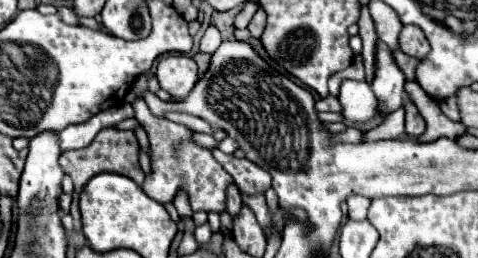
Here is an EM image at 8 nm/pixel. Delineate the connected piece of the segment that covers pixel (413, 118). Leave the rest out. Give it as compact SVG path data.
M411 100L405 102L405 132L409 136L421 136L425 132L425 120Z

